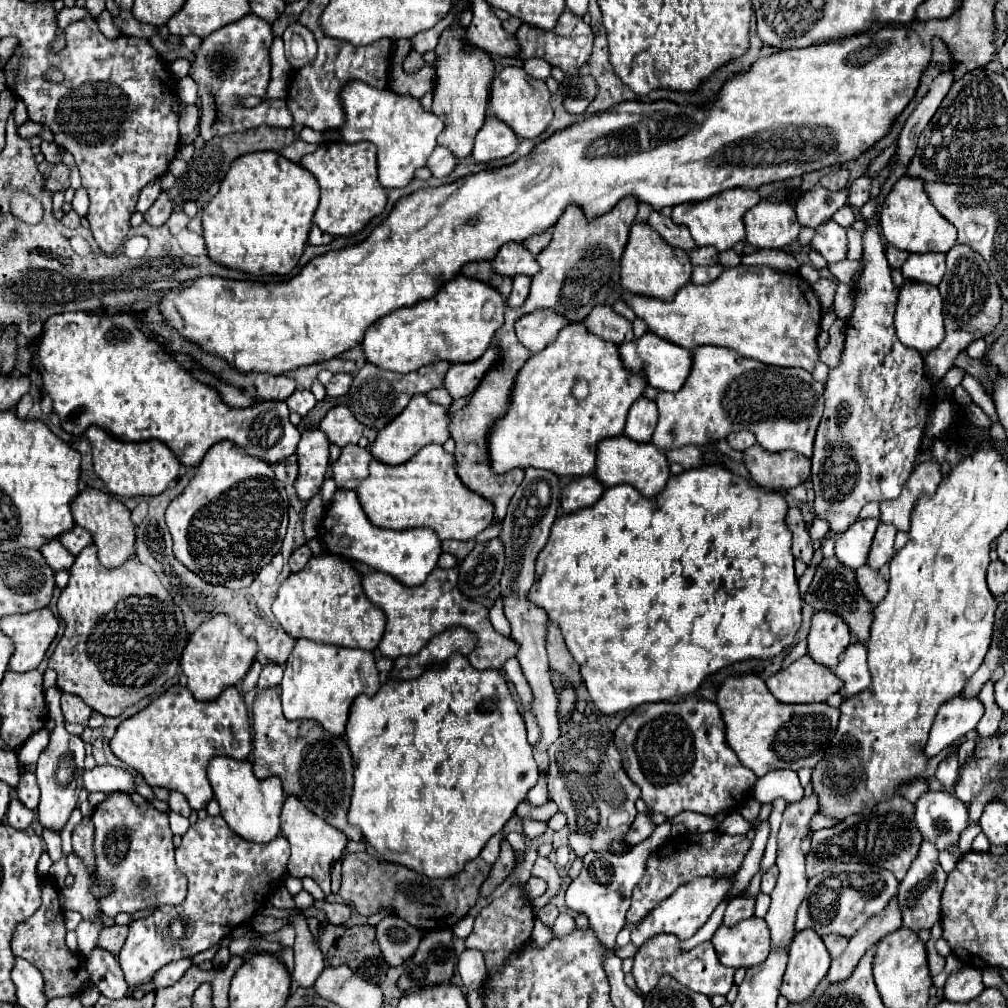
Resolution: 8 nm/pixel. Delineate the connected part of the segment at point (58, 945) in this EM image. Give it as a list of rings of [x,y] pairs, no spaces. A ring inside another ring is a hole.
[[[40,877],[40,887],[42,887],[42,905],[32,915],[32,919],[28,919],[16,927],[14,937],[12,937],[12,951],[14,951],[14,955],[24,957],[36,969],[40,969],[40,973],[44,977],[46,999],[78,995],[80,987],[82,987],[82,991],[88,987],[86,963],[84,963],[84,959],[72,955],[64,943],[66,927],[64,927],[64,919],[58,917],[58,913],[64,913],[62,905],[60,905],[60,891],[48,877]],[[80,977],[82,977],[82,981],[80,981]]]

